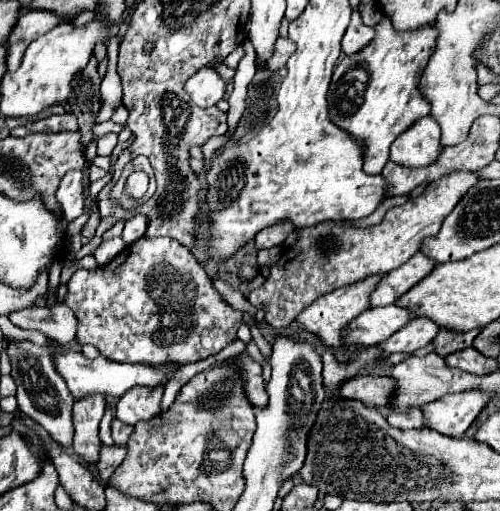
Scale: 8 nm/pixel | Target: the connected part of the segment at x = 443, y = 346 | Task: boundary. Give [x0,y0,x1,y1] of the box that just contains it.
[433,327,481,357]

